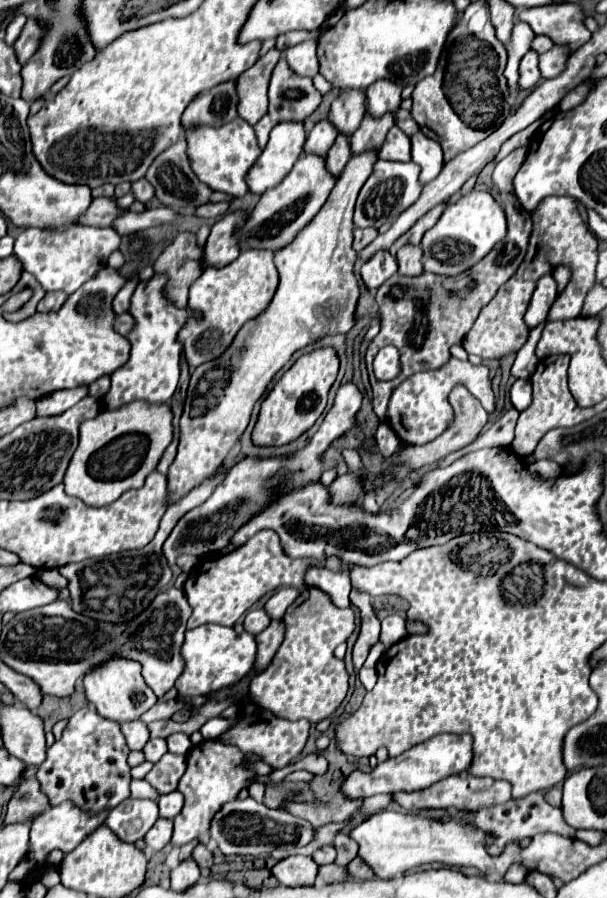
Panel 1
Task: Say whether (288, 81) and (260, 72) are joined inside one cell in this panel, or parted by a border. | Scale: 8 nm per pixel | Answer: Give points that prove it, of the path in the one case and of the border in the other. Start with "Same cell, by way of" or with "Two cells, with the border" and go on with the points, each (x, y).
Two cells, with the border (254, 127), (265, 116), (265, 113), (267, 112), (267, 93), (269, 81), (272, 72), (276, 67), (276, 64), (281, 60), (281, 57), (284, 56)

